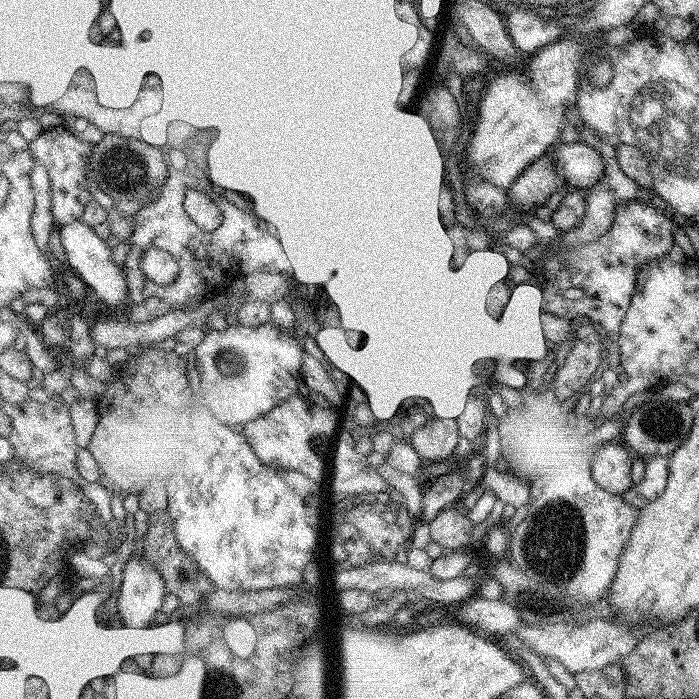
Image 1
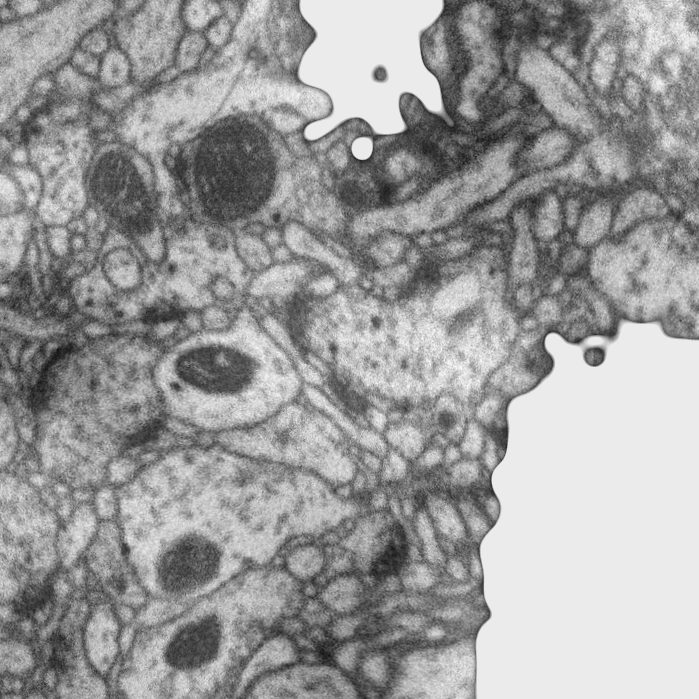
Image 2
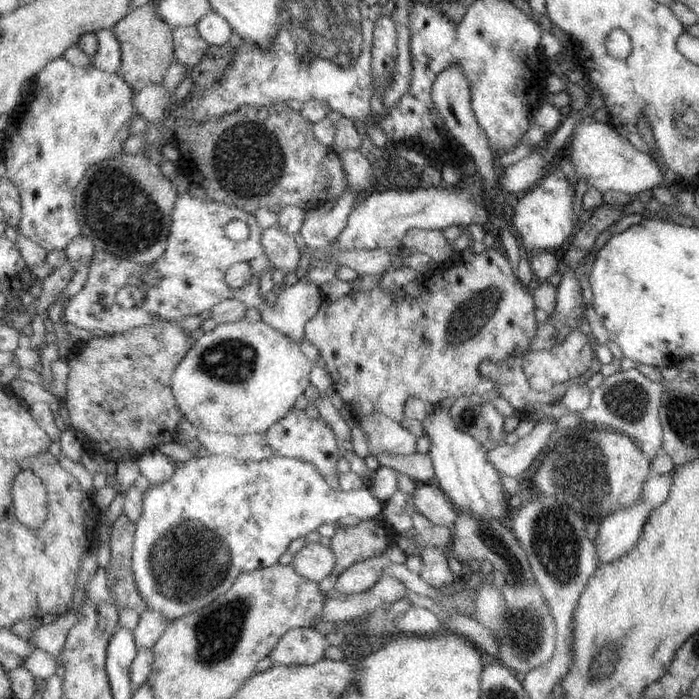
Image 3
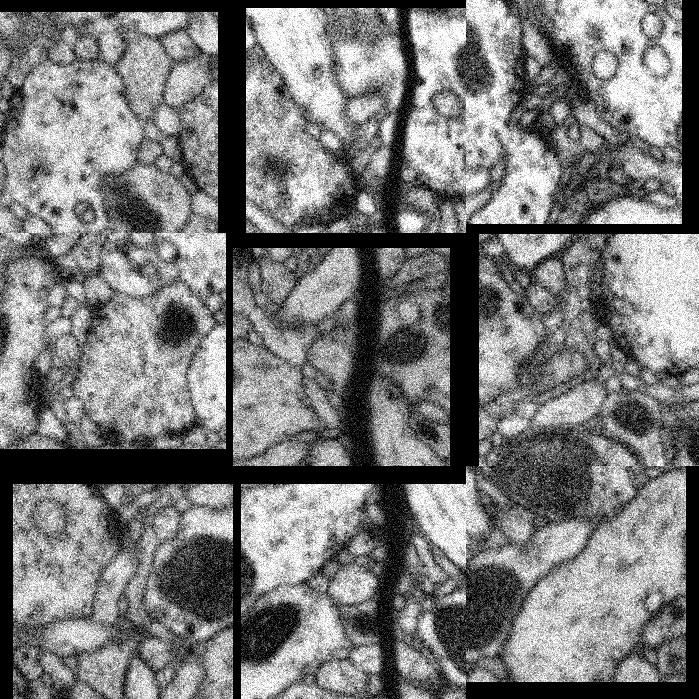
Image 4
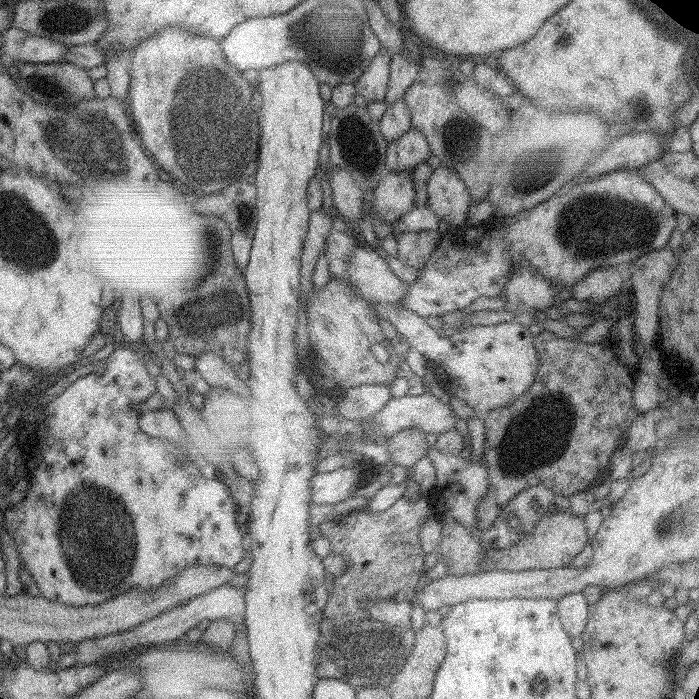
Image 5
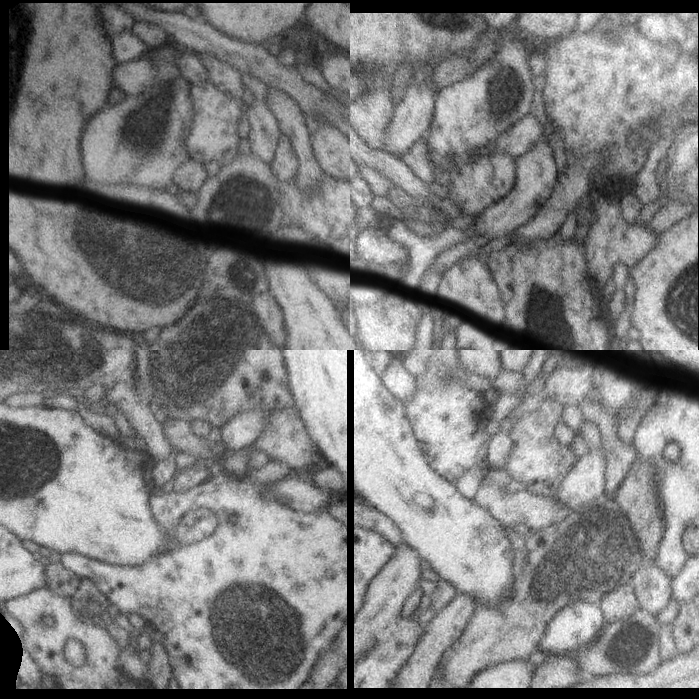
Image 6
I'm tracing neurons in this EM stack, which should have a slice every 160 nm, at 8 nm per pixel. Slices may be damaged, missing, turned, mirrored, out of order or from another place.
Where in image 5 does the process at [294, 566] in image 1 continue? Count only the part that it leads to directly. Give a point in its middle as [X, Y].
[609, 219]

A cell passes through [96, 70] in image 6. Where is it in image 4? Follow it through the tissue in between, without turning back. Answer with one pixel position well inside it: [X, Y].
[583, 618]

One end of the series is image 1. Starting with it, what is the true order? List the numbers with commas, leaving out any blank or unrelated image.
1, 2, 3, 4, 5, 6

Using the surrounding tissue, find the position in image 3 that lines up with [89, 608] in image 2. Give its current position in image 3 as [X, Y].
[105, 609]

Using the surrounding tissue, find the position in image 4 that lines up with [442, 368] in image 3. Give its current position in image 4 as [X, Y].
[387, 378]

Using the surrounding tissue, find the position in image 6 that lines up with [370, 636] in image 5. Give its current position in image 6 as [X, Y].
[574, 538]

